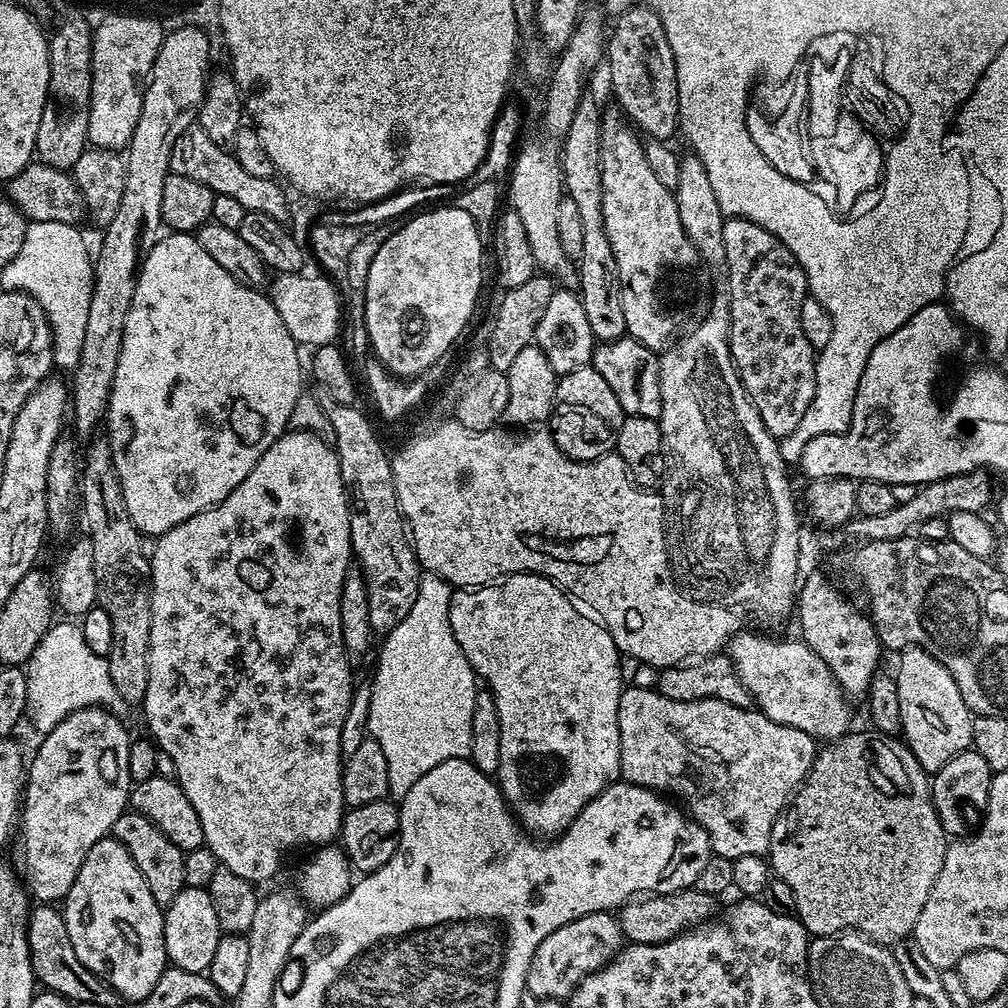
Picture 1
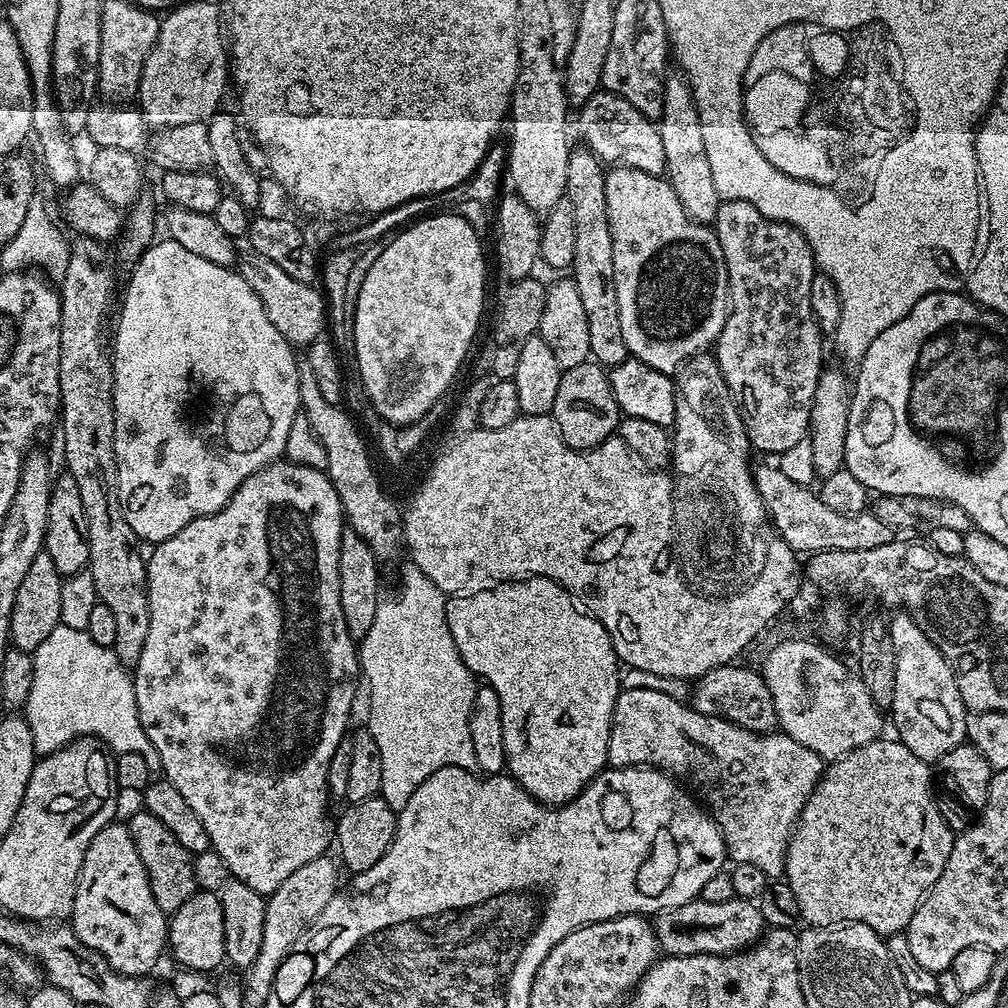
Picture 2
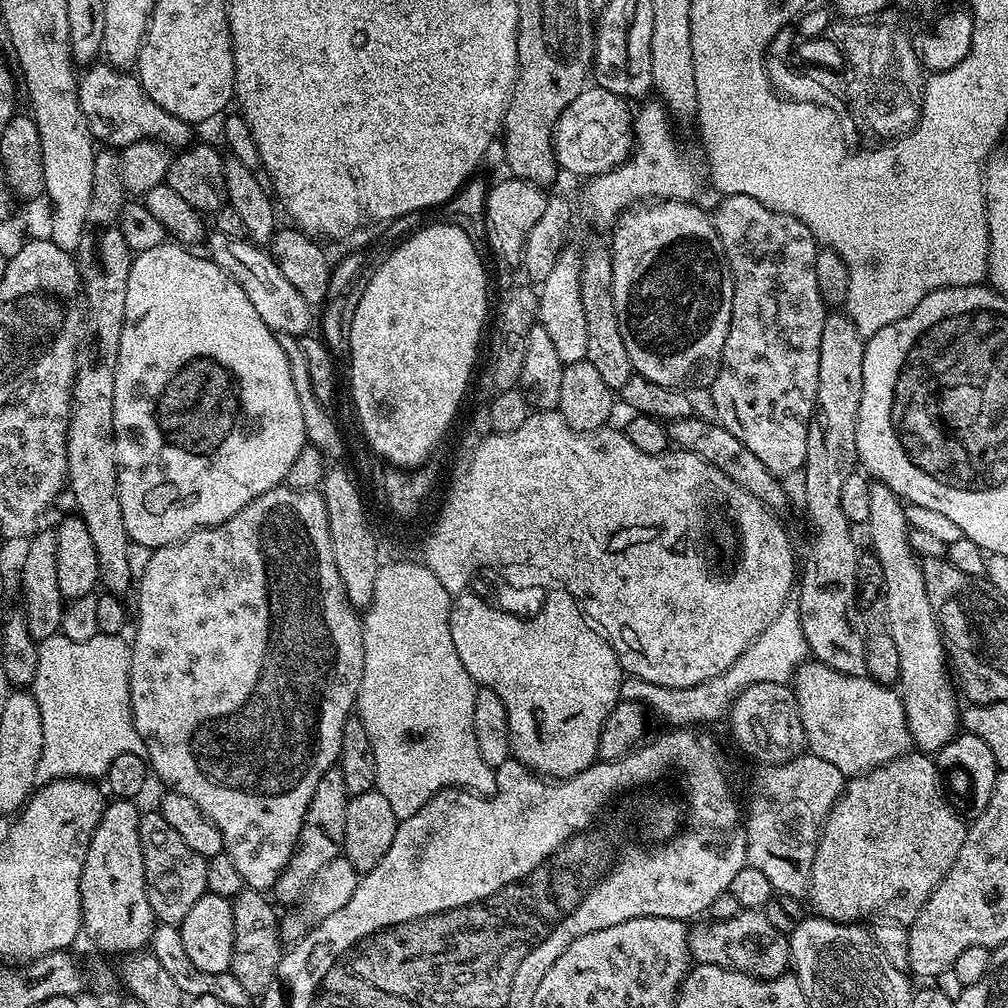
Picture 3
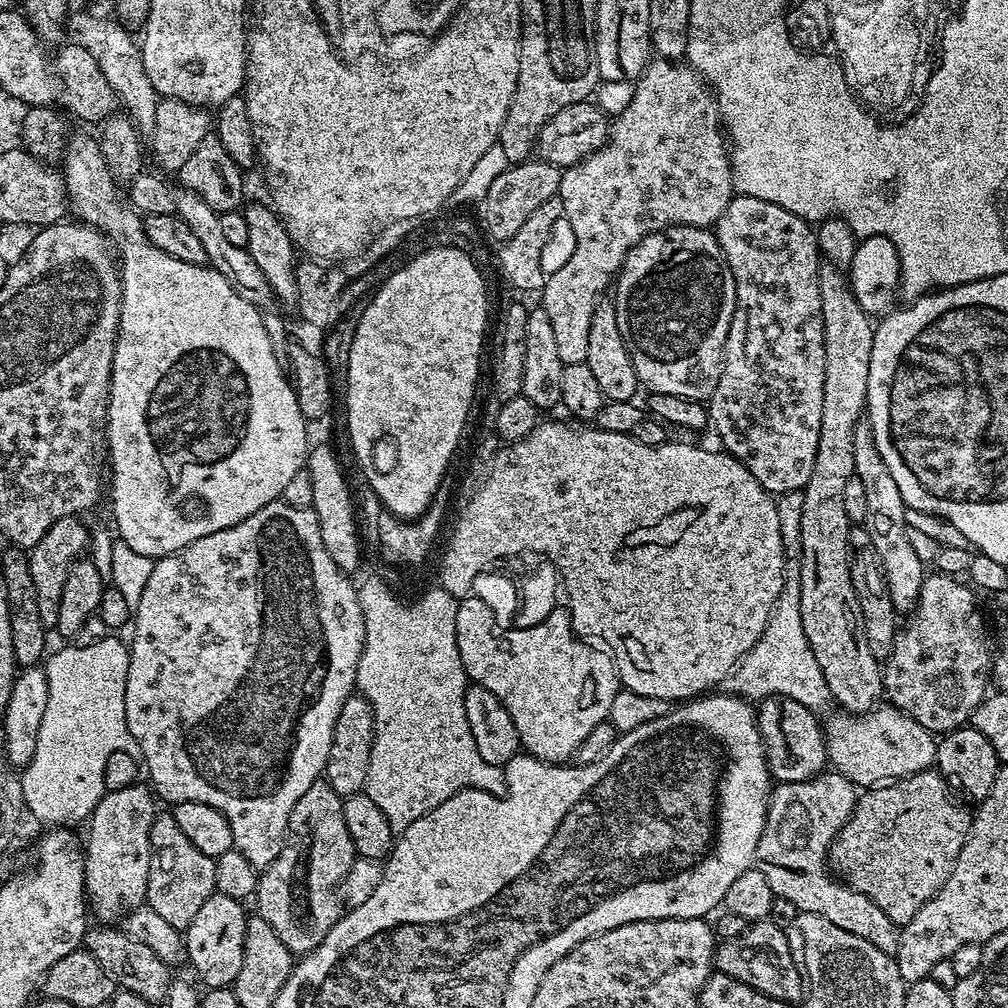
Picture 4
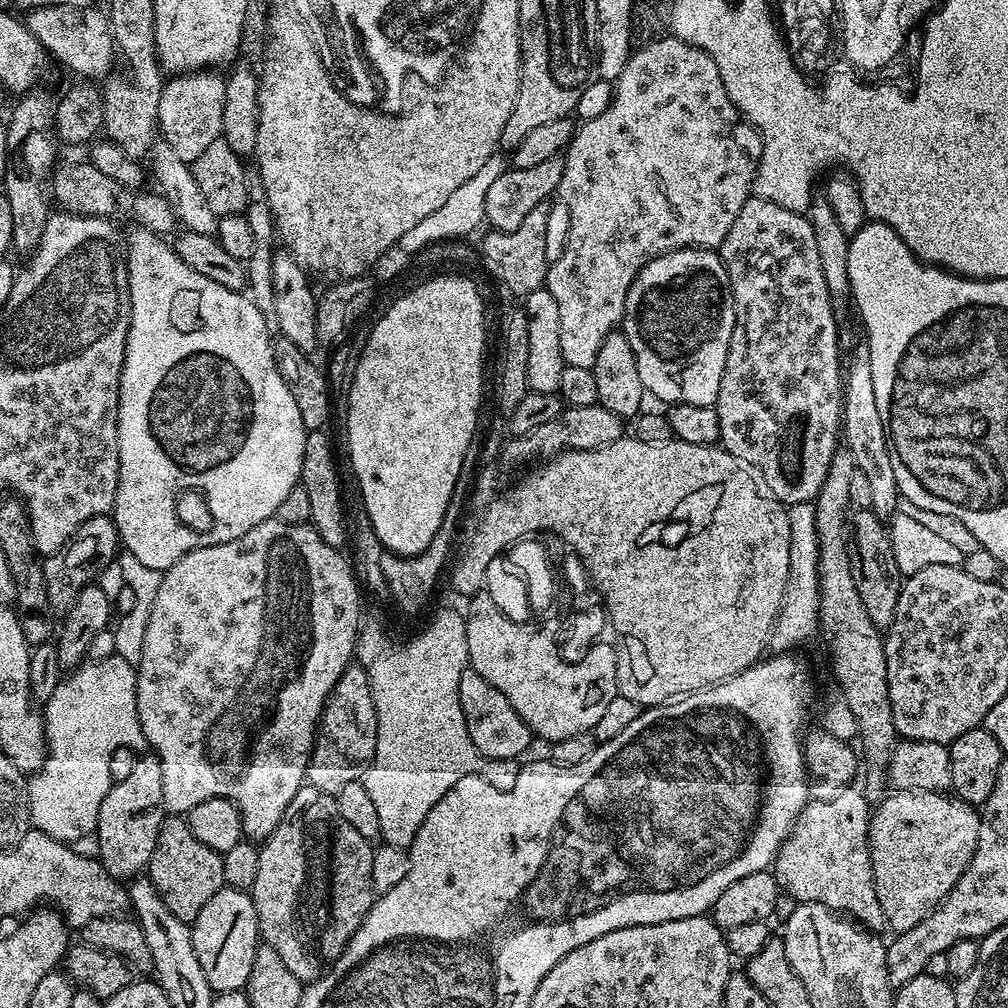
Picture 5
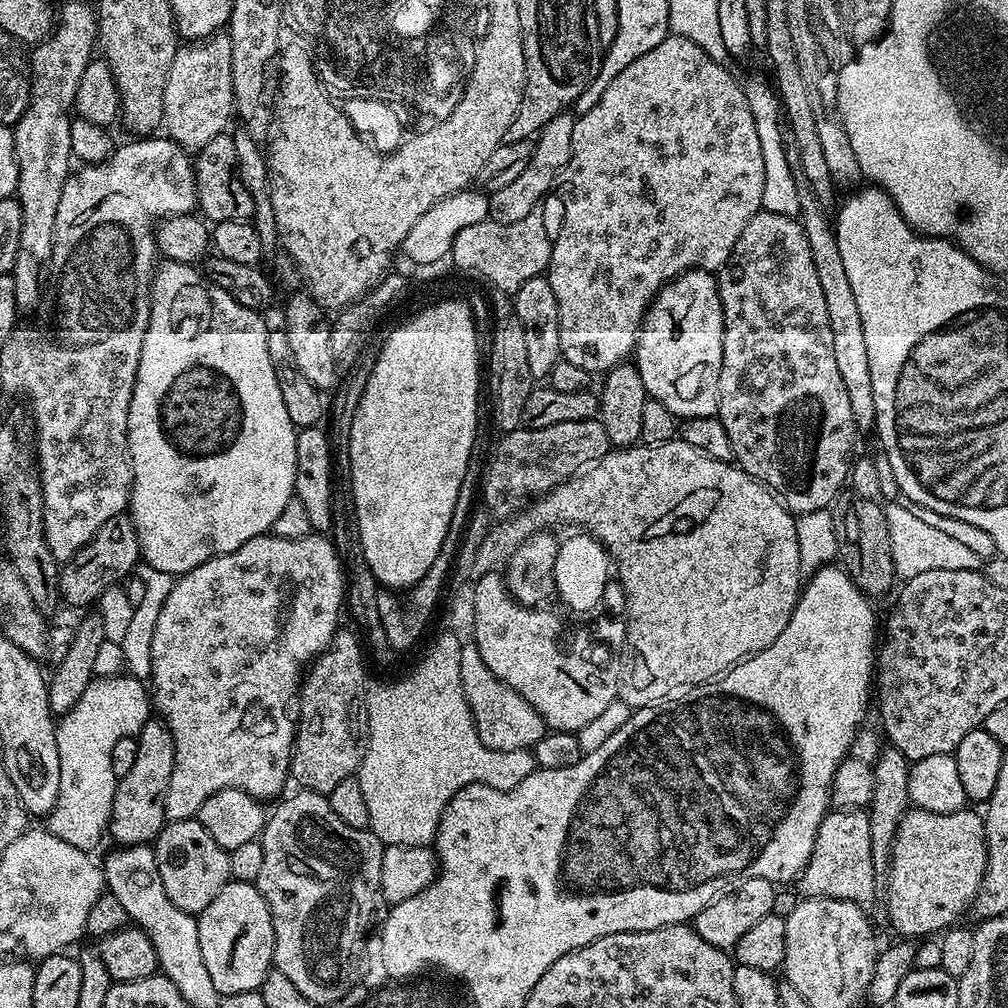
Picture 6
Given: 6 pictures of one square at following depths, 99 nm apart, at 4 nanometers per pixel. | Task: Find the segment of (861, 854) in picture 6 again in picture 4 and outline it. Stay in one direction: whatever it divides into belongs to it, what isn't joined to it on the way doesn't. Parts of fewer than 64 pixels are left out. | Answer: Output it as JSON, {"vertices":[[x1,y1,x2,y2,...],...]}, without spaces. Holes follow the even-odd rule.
{"vertices":[[825,770,812,780,777,783,771,789,768,798,768,813,762,830,762,838,758,838,758,850,754,866,766,874,766,882,770,882,770,890,778,897,786,898,786,902,794,902,797,912,809,912,826,918,826,922,834,922,834,926,842,926,842,930,850,930,850,934,858,934,858,938,866,938,870,946,878,946,882,954,895,957,900,941,900,928,884,911,866,894,856,892,837,878,830,867,830,849,836,841,837,834,846,826,856,809,858,799,857,785,851,784,841,772]]}

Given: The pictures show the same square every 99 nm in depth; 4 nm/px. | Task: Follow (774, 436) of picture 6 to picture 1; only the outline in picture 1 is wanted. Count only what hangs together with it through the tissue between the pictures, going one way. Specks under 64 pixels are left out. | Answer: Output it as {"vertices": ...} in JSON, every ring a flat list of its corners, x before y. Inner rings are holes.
{"vertices":[[743,216,725,219,722,243,726,246,728,276,728,345,736,373,754,410,758,410,758,418,762,418,762,426,777,438,789,436,794,426,802,422,802,414,806,414,814,398,816,385,818,352,810,346,806,334,802,334,802,302,809,295,806,274,783,242,770,234,770,230,758,226,755,220,745,220]]}

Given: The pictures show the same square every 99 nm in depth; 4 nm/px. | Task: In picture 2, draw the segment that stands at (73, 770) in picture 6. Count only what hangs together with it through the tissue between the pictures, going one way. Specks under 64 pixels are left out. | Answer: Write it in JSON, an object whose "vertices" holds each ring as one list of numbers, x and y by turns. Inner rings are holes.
{"vertices":[[61,623,54,630,50,630,46,642,42,642,42,646,38,646,32,653,32,661,34,682,30,686,30,698,24,703,22,715,30,726,30,734,34,734,37,757,49,756,52,752,65,748,71,740,90,736,98,738,101,745,107,746,113,753,137,752,144,756,152,774,160,772,158,750,154,750,154,742,146,738,146,730,142,730,142,722,138,718,138,702,132,676,111,648,94,642,87,630,74,630]]}

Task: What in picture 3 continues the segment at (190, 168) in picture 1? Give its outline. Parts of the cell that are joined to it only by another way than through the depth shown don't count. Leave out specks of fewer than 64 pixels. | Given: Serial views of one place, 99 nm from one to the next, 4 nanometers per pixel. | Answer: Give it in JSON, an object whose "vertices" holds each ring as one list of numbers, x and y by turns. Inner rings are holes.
{"vertices":[[107,62,93,63,79,73,76,89,93,141,109,149,123,150,140,140,155,140,169,150,183,150,193,143,193,125,158,106,148,97,139,79,127,71,113,68]]}

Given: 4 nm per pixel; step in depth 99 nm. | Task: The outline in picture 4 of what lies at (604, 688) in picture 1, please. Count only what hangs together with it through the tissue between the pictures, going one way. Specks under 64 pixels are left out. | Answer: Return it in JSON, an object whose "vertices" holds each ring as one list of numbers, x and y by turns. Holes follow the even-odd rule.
{"vertices":[[469,594,458,603,454,632,458,638,458,654,462,654,462,666,469,681,490,690,490,694,503,702,510,718,514,718,514,726,518,726,520,747,527,755,545,760,547,764,564,764,575,757,586,734,590,734,594,726,607,721,610,702,614,702,614,694,618,690,590,690,580,694,574,690,574,678,570,674,572,670,566,668,572,668,572,640,577,635,572,629,571,613,565,607,557,606,545,620,532,628,512,627,501,630,497,629,494,616,486,603]]}

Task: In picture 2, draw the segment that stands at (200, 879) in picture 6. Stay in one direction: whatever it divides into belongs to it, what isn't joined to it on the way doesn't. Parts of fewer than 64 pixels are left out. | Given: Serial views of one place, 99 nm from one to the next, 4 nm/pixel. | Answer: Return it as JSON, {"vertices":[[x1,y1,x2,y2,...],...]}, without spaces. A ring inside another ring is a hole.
{"vertices":[[146,810,139,811,127,817,130,838,134,838,134,850,138,850,138,858,142,858,142,866,146,870,154,902,158,902,158,910,171,914,178,910,178,906,190,902,198,890,194,882,193,853,188,852,186,846,182,846,182,842,170,834,170,829,159,818,154,818,154,814]]}

